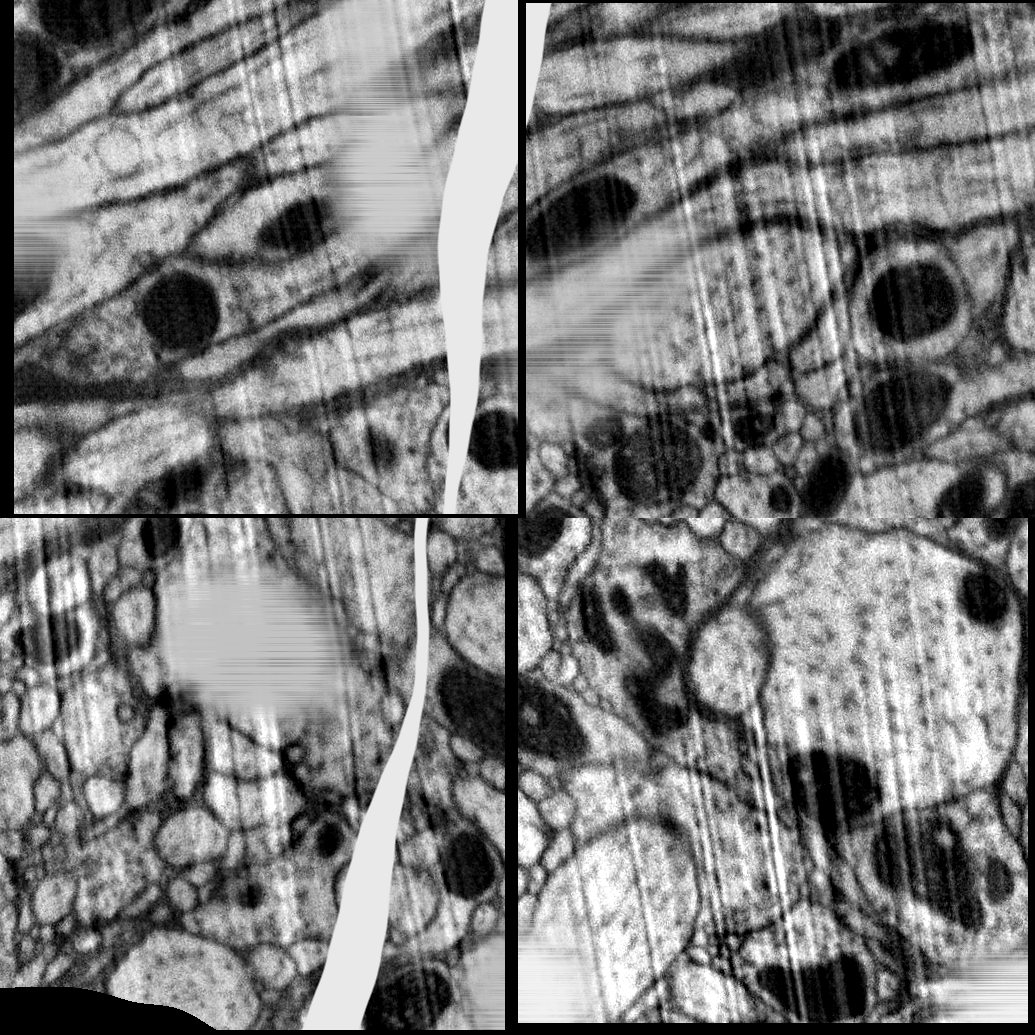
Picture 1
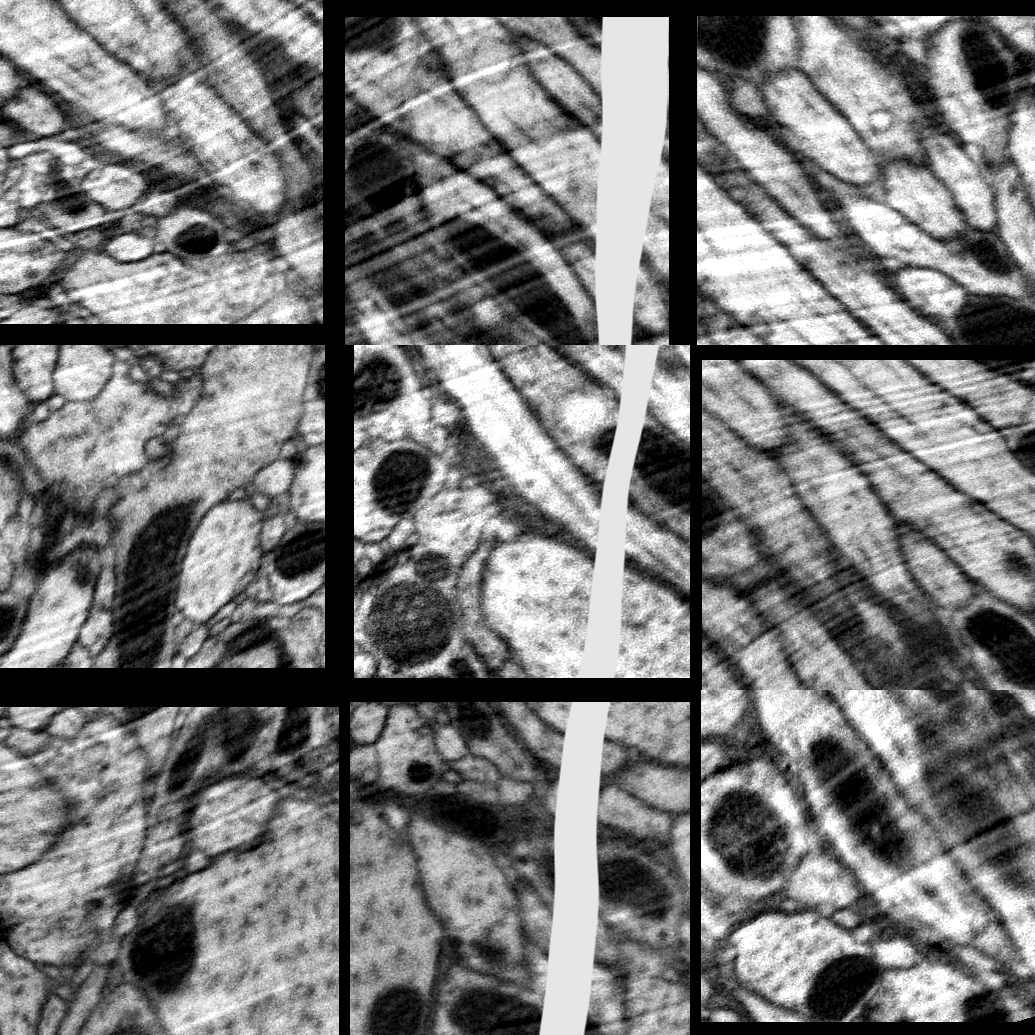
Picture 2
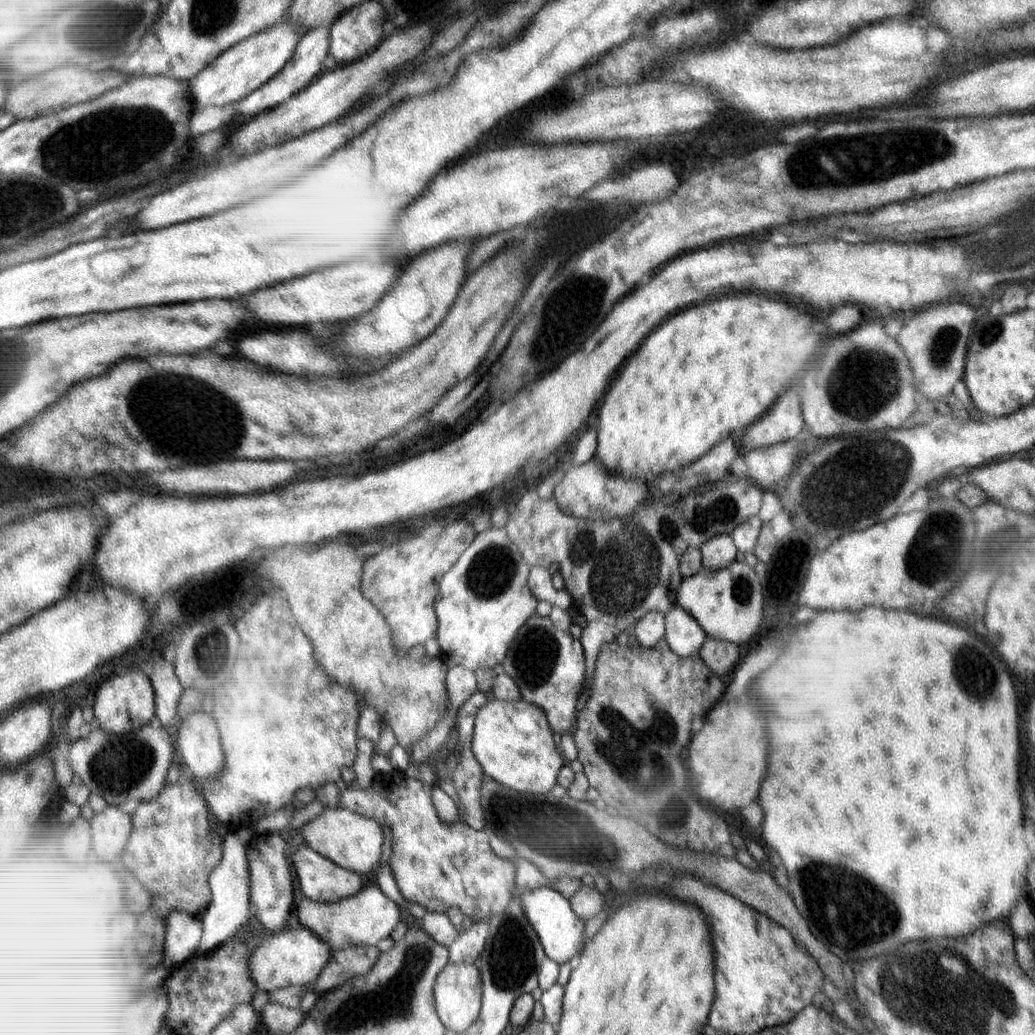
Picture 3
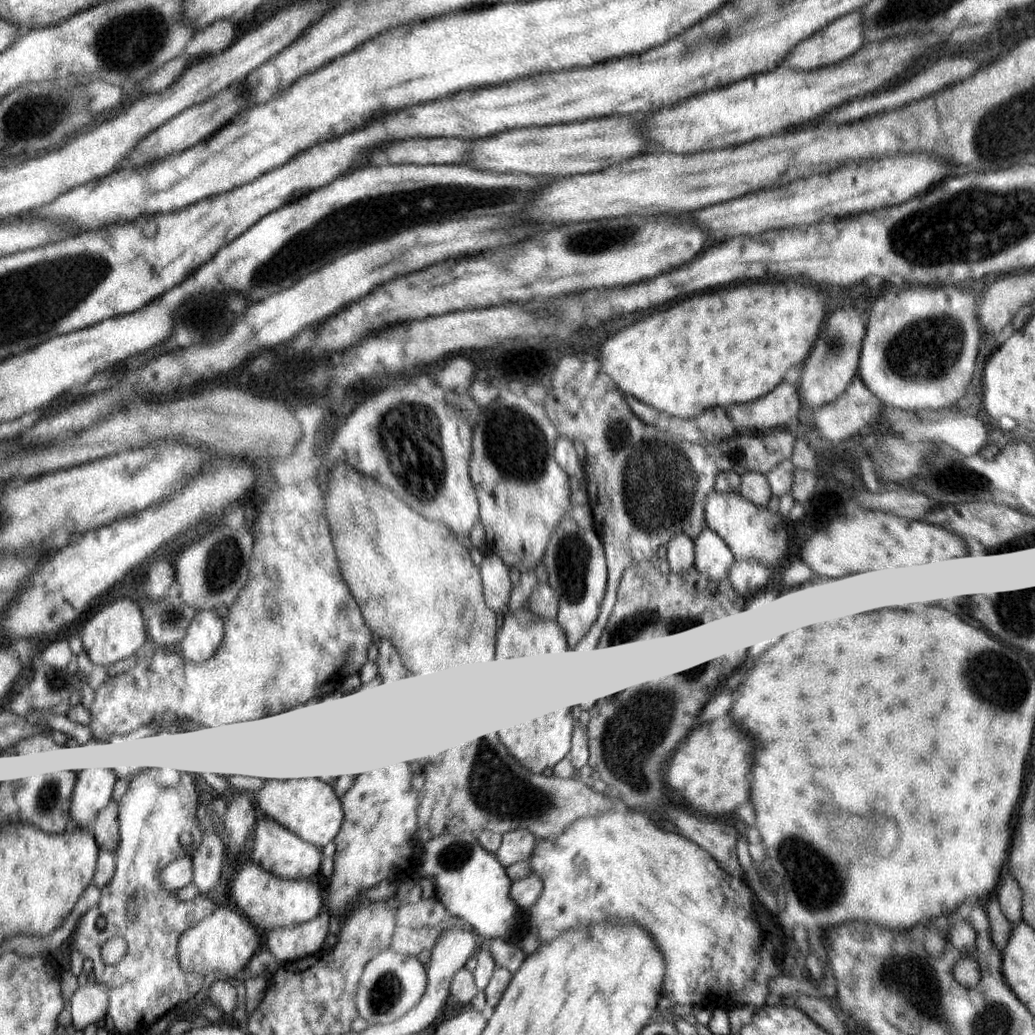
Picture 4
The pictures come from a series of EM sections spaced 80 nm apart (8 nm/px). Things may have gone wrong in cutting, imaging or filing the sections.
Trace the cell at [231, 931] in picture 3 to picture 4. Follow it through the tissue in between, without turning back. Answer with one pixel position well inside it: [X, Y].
[209, 858]

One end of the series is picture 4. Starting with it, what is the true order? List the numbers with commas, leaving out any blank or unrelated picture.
4, 2, 1, 3

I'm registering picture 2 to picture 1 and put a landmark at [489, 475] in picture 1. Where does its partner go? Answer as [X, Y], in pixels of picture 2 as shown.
[366, 483]

